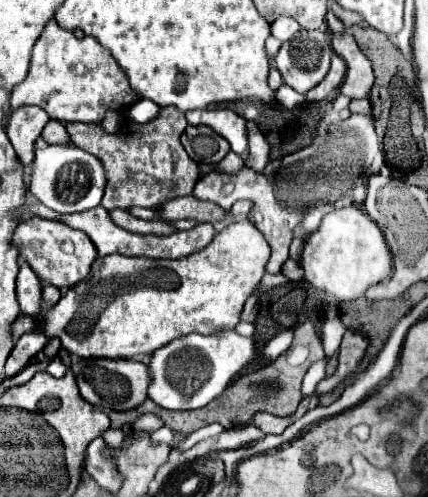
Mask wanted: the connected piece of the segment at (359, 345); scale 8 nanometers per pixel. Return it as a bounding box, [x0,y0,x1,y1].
[317,331,369,395]

